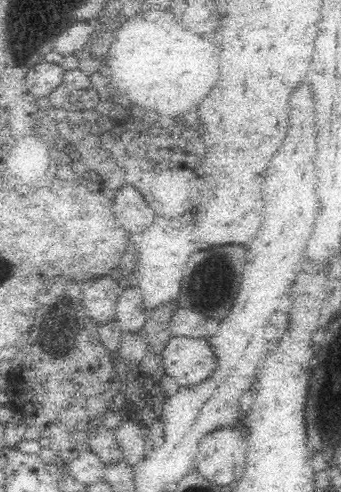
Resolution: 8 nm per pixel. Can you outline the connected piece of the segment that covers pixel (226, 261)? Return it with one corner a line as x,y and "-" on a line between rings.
228,245
228,247
218,247
218,249
208,249
208,251
198,251
190,257
186,269
184,269
184,285
182,285
182,295
178,299
178,303
182,308
197,311
204,315
206,319
214,317
216,321
226,317
226,313
230,311
234,297
238,293
240,279
242,279
242,271
244,269
244,253
246,247
244,245

